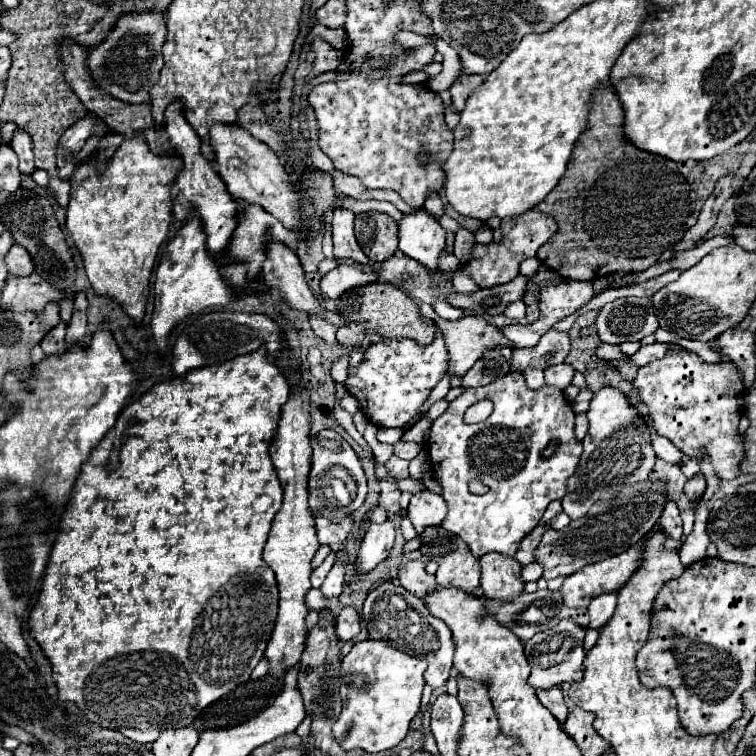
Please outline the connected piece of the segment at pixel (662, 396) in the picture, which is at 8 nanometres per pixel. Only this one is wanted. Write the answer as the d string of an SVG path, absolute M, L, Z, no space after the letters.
M680 345L668 347L670 353L666 353L666 357L640 367L634 377L638 401L650 409L650 413L644 415L646 423L656 433L670 439L686 457L708 457L718 479L738 477L742 437L736 435L736 429L744 405L742 373L738 373L734 361L706 363Z

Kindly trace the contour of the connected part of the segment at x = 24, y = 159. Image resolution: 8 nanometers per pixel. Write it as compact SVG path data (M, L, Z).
M16 127L12 133L12 141L10 141L14 153L18 155L20 161L20 171L22 173L32 173L34 171L34 153L32 153L32 137L22 129Z

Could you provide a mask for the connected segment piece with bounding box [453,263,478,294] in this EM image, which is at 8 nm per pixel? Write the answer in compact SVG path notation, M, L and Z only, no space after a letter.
M460 263L458 271L454 273L453 286L457 290L457 292L461 294L472 294L478 290L478 285L474 283L469 275L464 275L461 272L463 265L464 264Z

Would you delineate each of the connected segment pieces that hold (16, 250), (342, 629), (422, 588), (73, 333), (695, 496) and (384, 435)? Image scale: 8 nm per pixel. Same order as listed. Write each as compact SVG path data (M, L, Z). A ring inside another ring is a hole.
M12 245L6 255L6 267L12 275L30 275L34 271L34 263L22 245Z
M344 607L336 619L336 633L338 641L346 643L360 633L360 617L352 607Z
M408 561L400 571L398 571L398 583L408 589L412 595L424 599L426 595L434 593L438 583L434 581L434 575L428 575L424 571L422 561Z
M76 293L74 299L74 313L72 319L66 327L66 341L68 343L78 343L86 337L86 295L84 293Z
M702 473L698 477L688 479L686 485L684 485L684 493L686 493L686 497L690 499L692 505L698 505L698 499L702 497L704 489L706 489L706 481L704 481L704 475Z
M379 428L376 437L381 443L394 444L401 439L403 433L403 429Z

